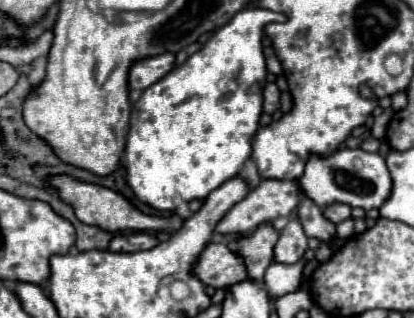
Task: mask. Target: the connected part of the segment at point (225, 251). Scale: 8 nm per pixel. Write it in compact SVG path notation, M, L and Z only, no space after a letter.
M208 244L192 270L206 286L226 288L248 278L244 258L226 244Z

